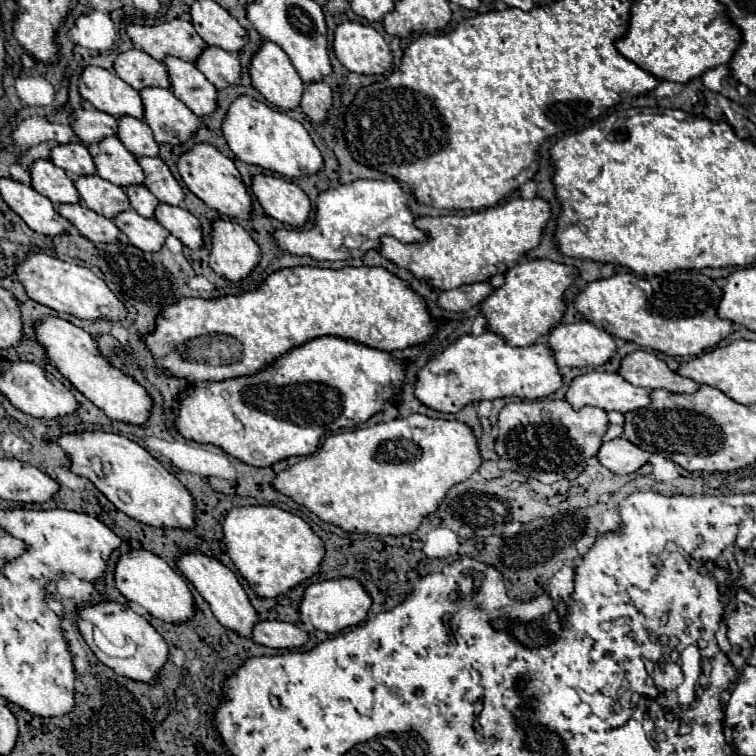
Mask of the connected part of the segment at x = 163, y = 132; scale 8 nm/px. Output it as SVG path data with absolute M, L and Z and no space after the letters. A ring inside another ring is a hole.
M144 87L140 89L144 103L144 121L154 133L156 143L184 143L202 125L182 101L178 101L170 89Z

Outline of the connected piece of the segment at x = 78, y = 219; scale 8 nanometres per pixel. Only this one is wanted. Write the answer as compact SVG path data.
M60 203L56 205L58 213L66 217L84 237L94 243L114 243L120 239L120 229L114 225L112 219L94 213L84 203Z

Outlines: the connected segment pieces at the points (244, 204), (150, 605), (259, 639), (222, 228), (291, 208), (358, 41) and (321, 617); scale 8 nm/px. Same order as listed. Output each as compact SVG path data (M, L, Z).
M194 143L186 153L180 155L178 171L180 171L180 177L186 183L186 187L196 197L200 197L210 209L216 209L218 213L228 215L228 217L238 217L238 219L250 217L252 201L250 201L250 195L248 195L242 179L240 179L236 165L234 165L234 161L224 157L214 145Z
M130 549L116 561L116 587L128 599L144 607L150 615L164 621L186 621L194 615L194 601L182 575L178 575L166 561L146 549Z
M258 621L252 629L252 639L254 643L272 649L292 649L304 645L308 633L284 621Z
M222 217L212 221L210 267L218 275L230 281L240 281L256 267L258 259L258 245L238 223Z
M256 175L252 177L252 191L270 217L292 227L306 223L310 199L292 181L278 175Z
M342 21L334 31L332 49L340 63L354 73L380 75L392 67L390 47L372 25Z
M334 579L334 581L320 581L306 587L304 597L300 601L298 617L304 625L312 625L318 631L324 633L340 633L348 627L354 627L362 623L368 615L368 609L372 605L370 595L364 591L364 587L356 579Z

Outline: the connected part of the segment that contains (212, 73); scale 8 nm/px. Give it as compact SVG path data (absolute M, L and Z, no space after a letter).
M206 45L206 49L196 59L196 69L206 75L206 79L216 87L224 89L234 85L234 81L240 77L240 61L234 53L228 53L220 47Z

